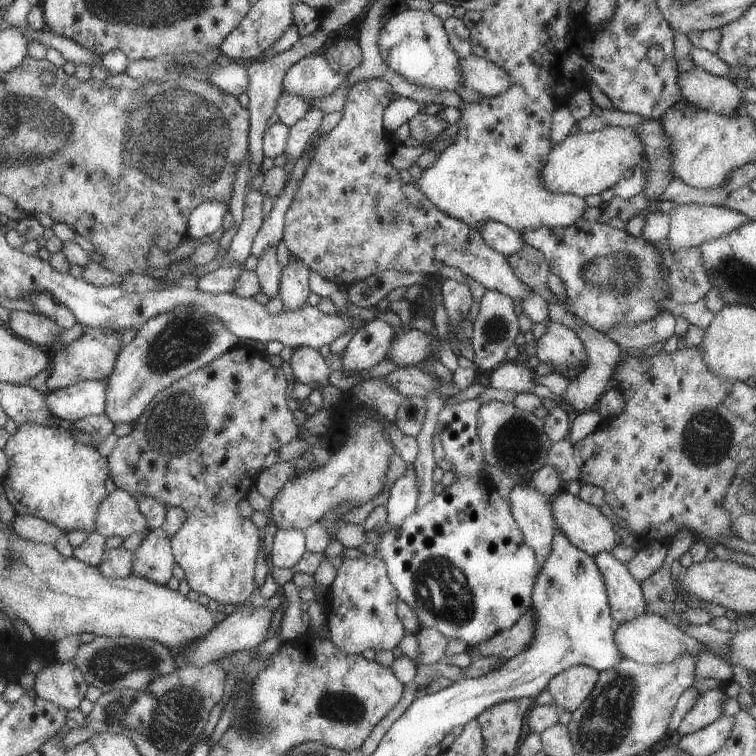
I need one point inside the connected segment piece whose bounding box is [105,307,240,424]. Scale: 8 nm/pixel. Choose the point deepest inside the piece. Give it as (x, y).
(172, 344)

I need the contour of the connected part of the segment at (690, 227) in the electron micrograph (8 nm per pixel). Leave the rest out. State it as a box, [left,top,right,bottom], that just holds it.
[667,203,752,250]

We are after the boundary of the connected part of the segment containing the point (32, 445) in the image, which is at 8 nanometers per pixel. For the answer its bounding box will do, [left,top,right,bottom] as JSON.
[1,421,111,535]

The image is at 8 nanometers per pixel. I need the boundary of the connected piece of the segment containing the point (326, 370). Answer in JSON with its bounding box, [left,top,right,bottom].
[290,346,332,390]

